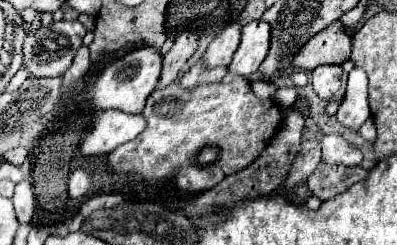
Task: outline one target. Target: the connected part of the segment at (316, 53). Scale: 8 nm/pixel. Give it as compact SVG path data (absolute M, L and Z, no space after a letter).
M339 22L329 24L317 36L305 42L305 48L293 58L293 66L313 70L321 64L343 64L351 52L351 38L343 32Z

